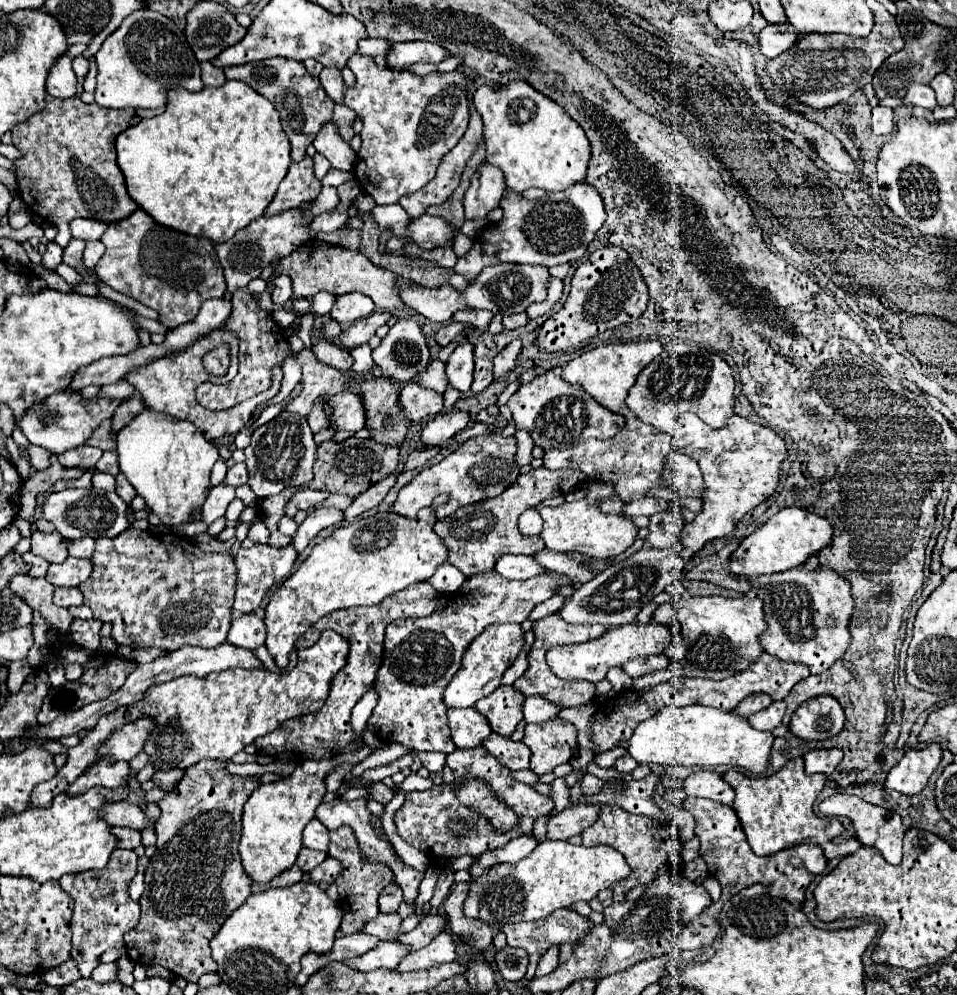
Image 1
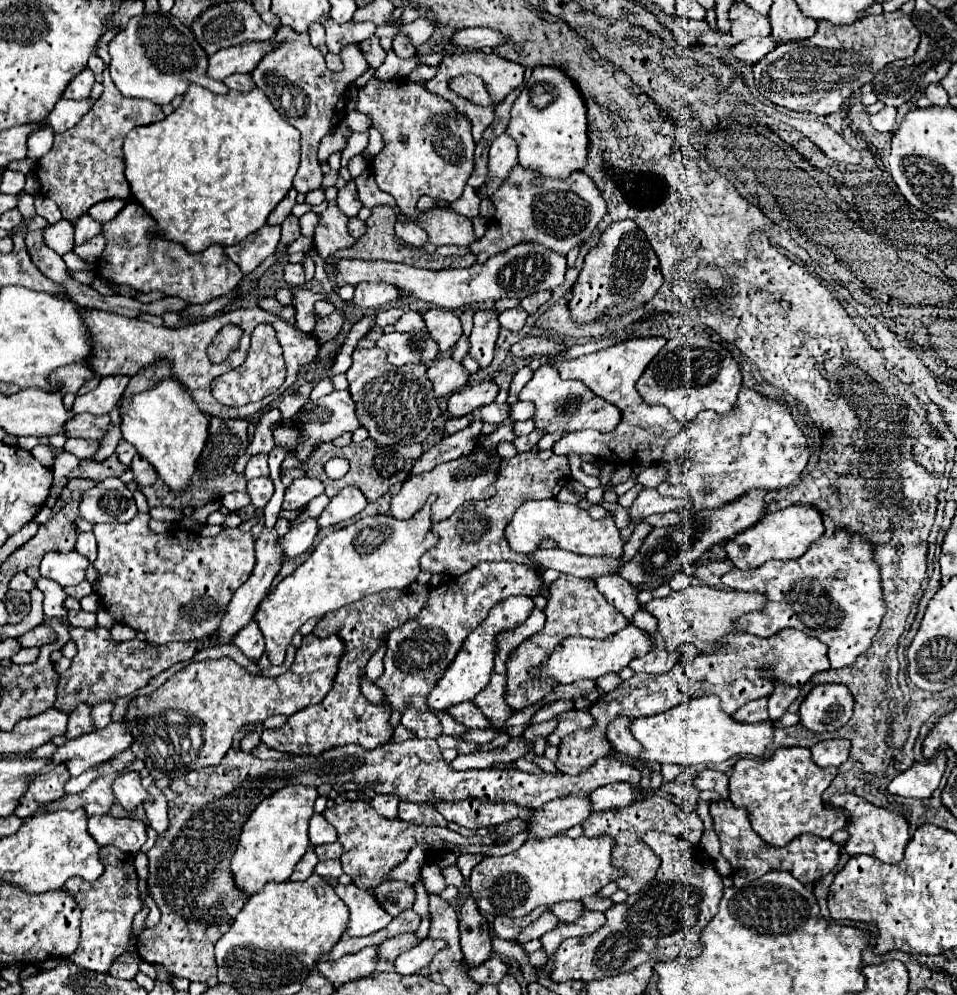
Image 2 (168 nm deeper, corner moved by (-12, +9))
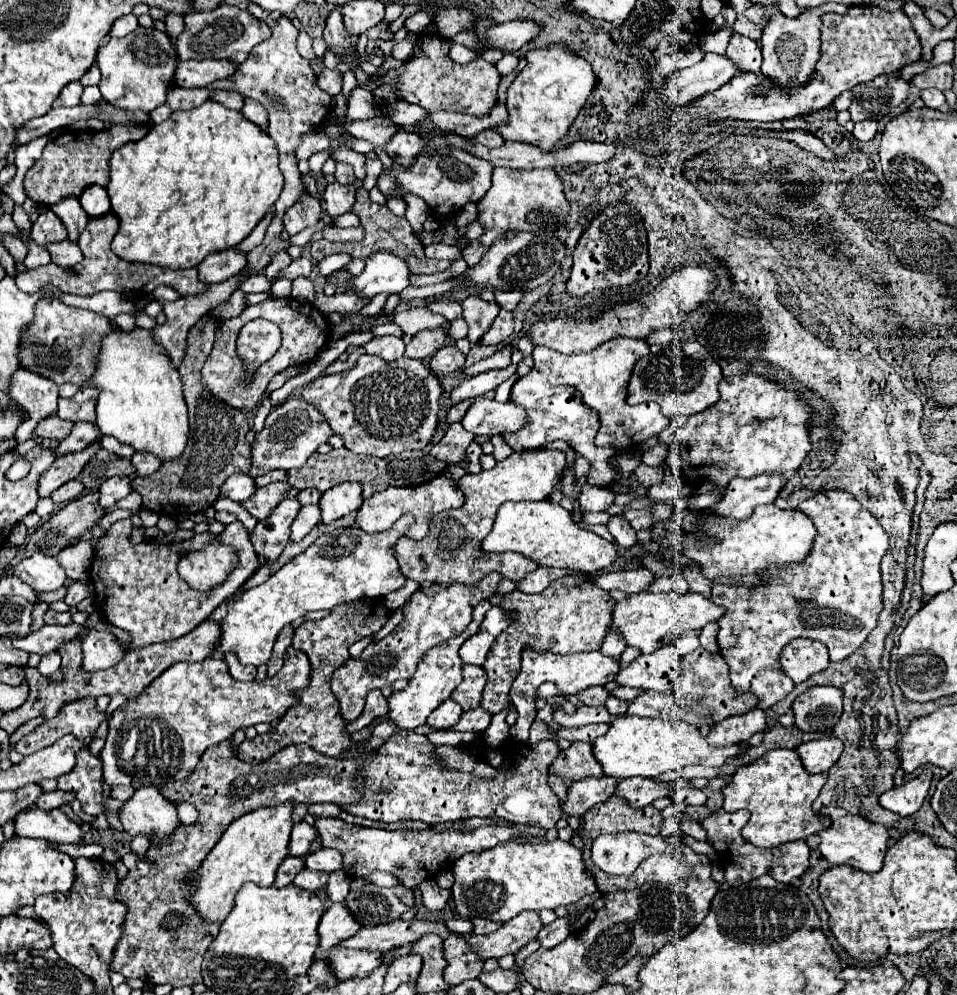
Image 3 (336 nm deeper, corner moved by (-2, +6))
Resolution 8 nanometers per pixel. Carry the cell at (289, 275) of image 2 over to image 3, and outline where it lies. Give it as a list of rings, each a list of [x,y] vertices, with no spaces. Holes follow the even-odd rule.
[[[287,251],[277,253],[277,257],[273,257],[273,261],[269,263],[269,269],[265,269],[265,277],[267,279],[275,279],[289,263],[291,263],[291,257],[287,255]]]

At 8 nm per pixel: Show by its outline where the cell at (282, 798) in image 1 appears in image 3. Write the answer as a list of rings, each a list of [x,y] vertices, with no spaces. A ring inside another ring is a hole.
[[[285,801],[277,807],[261,807],[241,815],[227,827],[219,843],[205,857],[201,869],[197,871],[197,891],[191,897],[191,903],[205,921],[225,921],[243,883],[255,881],[259,887],[273,885],[277,867],[289,855],[287,849],[293,829],[293,809],[293,801]]]

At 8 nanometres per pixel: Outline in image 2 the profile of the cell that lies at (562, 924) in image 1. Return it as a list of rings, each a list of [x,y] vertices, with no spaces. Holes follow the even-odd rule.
[[[539,908],[539,910],[533,910],[531,914],[527,916],[521,916],[521,918],[509,918],[509,916],[495,916],[493,918],[493,924],[491,924],[491,930],[493,934],[497,934],[499,938],[505,938],[505,940],[515,940],[519,936],[519,932],[531,924],[533,920],[537,920],[541,916],[541,912],[545,912],[549,908]]]

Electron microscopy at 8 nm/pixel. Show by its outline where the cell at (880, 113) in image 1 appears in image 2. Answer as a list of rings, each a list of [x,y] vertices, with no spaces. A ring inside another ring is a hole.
[[[885,106],[881,112],[869,116],[869,122],[871,122],[871,126],[873,126],[875,130],[879,130],[879,132],[889,132],[889,130],[893,130],[893,126],[895,126],[895,116],[897,116],[897,110]]]

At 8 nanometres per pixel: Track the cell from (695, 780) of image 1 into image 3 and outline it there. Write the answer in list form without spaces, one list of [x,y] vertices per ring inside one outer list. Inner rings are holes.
[[[685,789],[683,795],[673,793],[673,797],[671,797],[671,793],[669,793],[669,799],[677,801],[677,803],[683,803],[683,805],[705,805],[705,801],[707,801],[707,795],[701,789]]]

